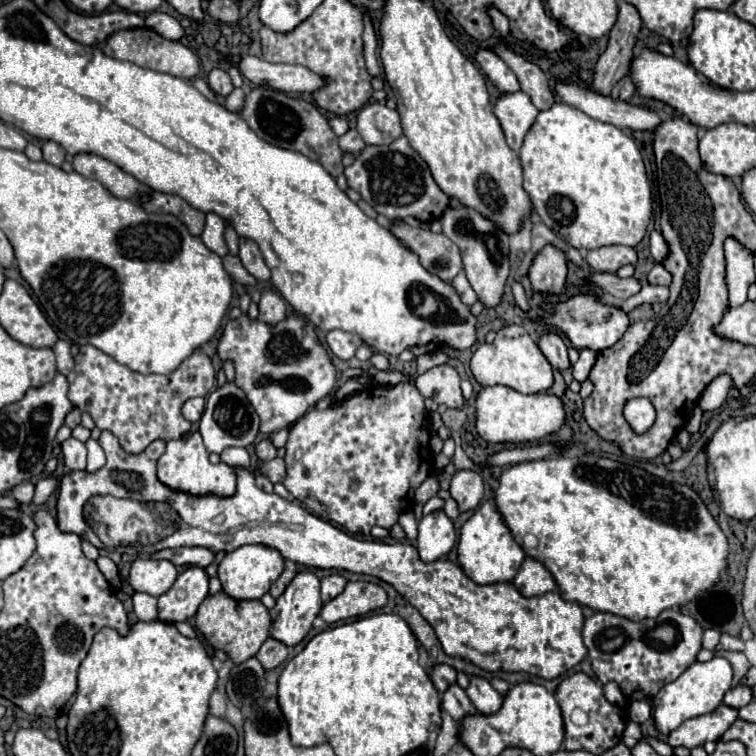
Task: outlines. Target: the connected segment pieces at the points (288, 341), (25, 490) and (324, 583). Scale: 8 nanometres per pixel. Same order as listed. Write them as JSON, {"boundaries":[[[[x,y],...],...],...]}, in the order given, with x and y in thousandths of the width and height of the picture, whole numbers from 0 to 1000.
{"boundaries":[[[[324,415],[303,423],[295,434],[287,471],[295,479],[308,479],[313,492],[311,508],[327,521],[345,553],[345,571],[353,577],[390,561],[419,529],[438,521],[446,505],[446,489],[414,431],[390,415],[364,431],[332,423]]],[[[30,638],[25,643],[20,643],[15,648],[15,656],[25,664],[25,667],[38,667],[44,659],[44,638]]],[[[438,759],[438,762],[427,765],[425,767],[425,791],[427,791],[427,796],[435,796],[446,786],[451,786],[456,772],[459,772],[459,767],[451,759]]]]}

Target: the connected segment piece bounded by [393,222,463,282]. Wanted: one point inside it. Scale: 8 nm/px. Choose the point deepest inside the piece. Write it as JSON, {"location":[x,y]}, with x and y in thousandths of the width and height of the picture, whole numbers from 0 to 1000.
{"location":[578,335]}

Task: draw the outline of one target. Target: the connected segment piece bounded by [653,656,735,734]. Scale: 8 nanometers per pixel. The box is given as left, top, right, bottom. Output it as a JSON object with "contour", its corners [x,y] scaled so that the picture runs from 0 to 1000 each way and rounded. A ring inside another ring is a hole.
{"contour":[[[943,868],[938,876],[914,878],[893,902],[880,905],[869,915],[869,931],[864,926],[864,950],[866,950],[869,966],[874,971],[885,971],[901,955],[919,950],[919,947],[930,947],[935,942],[943,942],[956,929],[956,921],[962,918],[962,913],[967,913],[970,907],[972,907],[970,884],[962,870]]]}

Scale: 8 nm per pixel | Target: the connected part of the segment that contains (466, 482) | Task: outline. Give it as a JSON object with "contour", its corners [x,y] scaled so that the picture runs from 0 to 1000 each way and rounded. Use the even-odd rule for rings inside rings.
{"contour":[[[612,622],[604,624],[597,632],[597,643],[594,643],[594,653],[597,659],[604,664],[607,677],[620,677],[628,675],[639,659],[639,635],[631,624],[623,622]]]}

